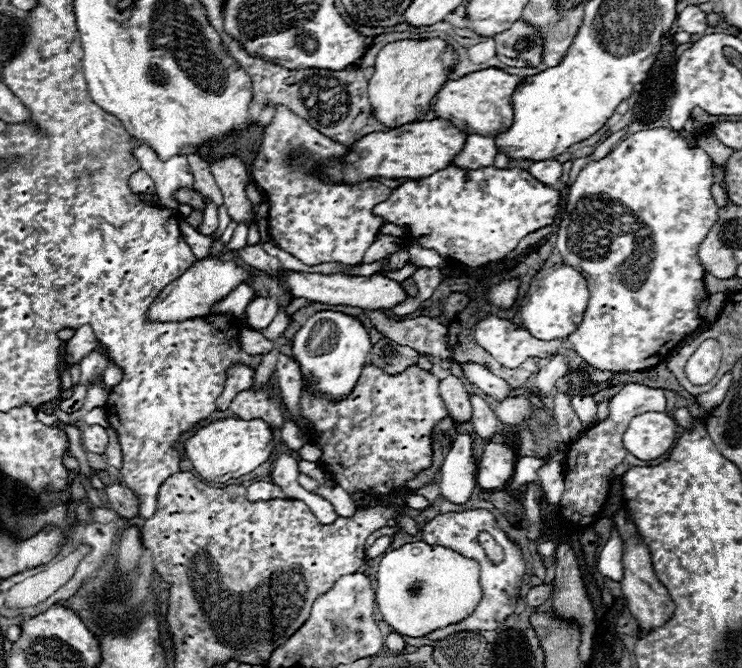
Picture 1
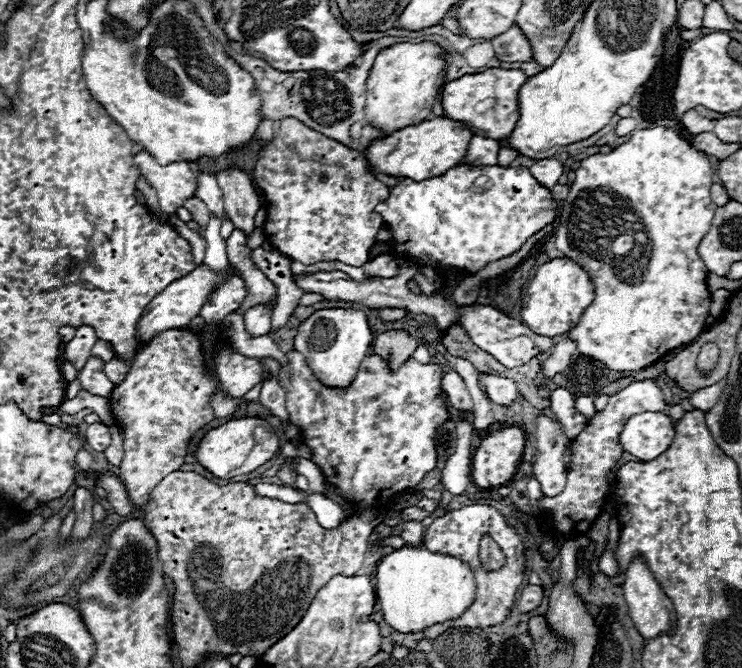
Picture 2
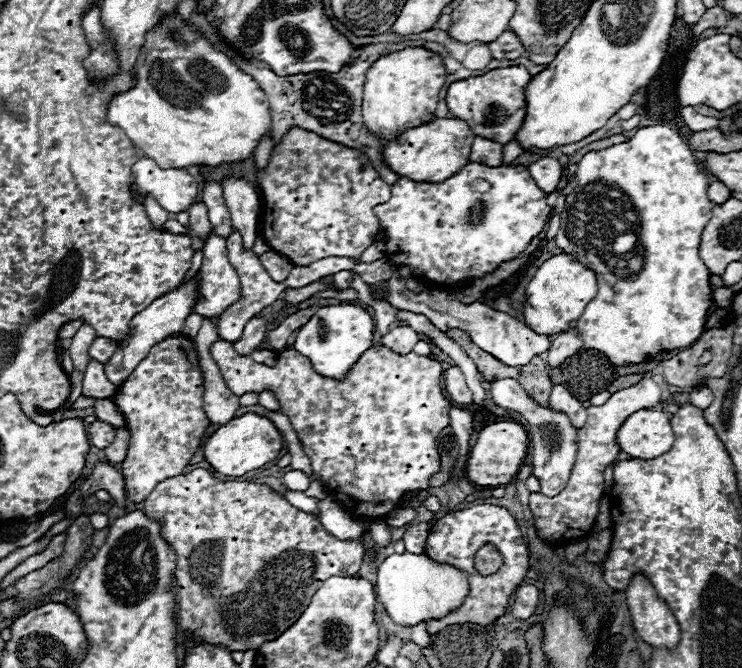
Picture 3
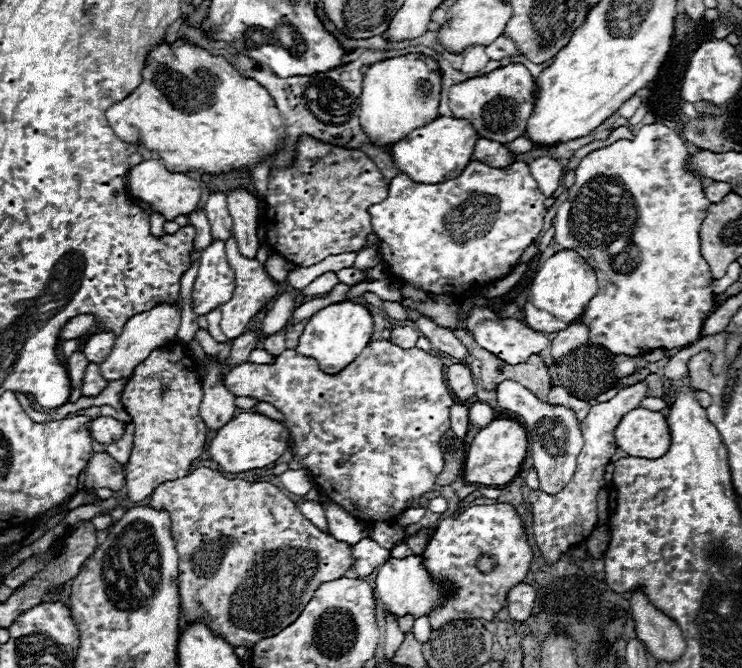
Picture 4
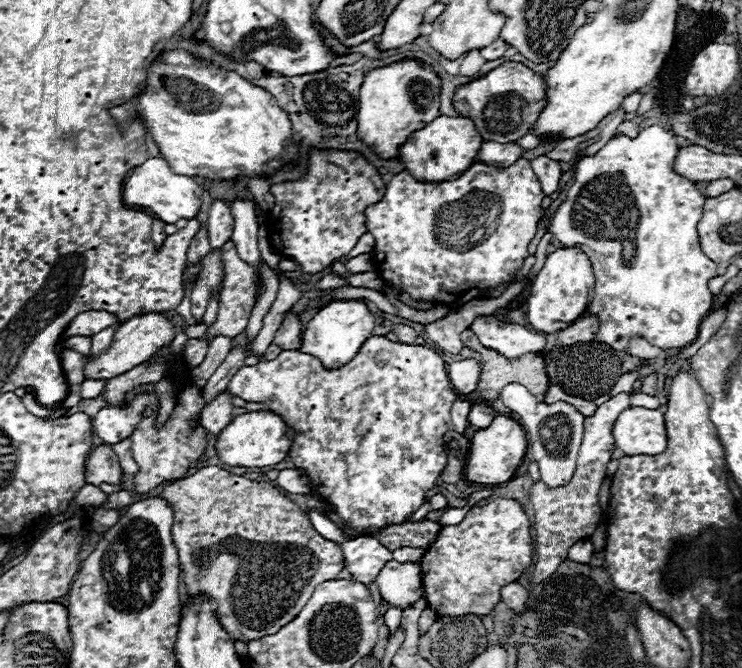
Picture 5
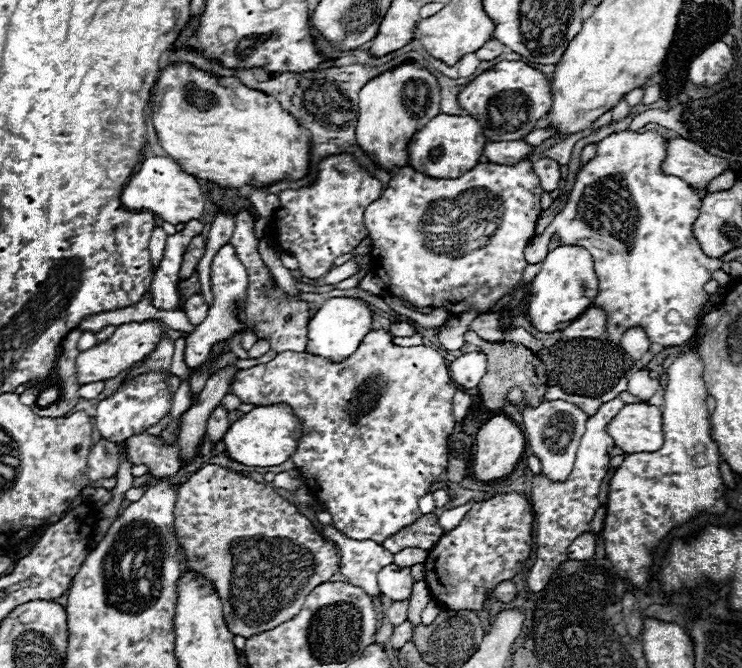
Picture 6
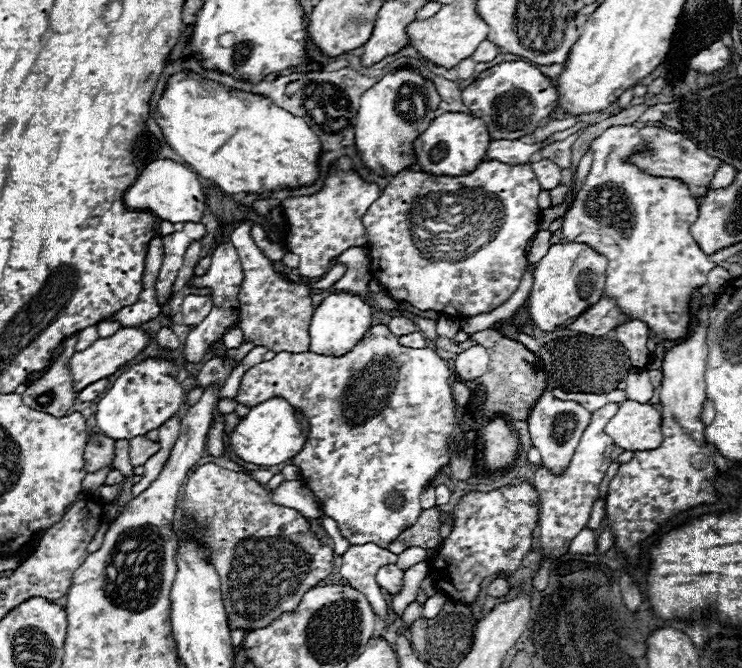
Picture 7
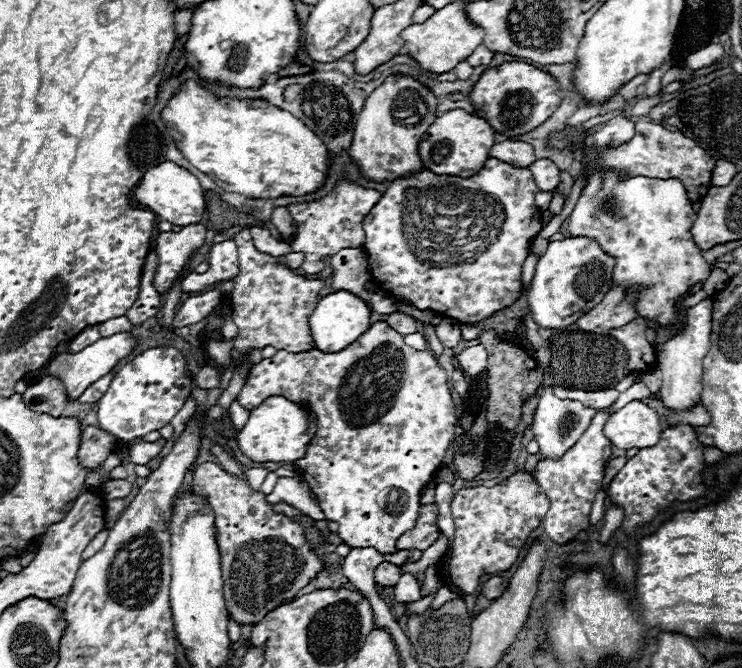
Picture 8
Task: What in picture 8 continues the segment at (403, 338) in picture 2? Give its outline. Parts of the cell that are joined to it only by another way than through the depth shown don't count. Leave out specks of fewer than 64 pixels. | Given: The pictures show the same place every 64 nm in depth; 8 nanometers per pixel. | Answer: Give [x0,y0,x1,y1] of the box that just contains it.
[386,312,420,334]

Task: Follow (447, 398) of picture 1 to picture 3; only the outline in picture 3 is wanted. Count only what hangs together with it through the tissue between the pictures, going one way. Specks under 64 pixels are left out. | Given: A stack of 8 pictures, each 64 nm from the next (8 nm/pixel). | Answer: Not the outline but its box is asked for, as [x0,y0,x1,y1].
[444,366,472,406]

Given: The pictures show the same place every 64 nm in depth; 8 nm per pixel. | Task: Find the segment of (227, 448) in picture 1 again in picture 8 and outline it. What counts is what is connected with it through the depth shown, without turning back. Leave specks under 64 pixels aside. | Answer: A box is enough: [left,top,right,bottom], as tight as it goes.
[238,396,312,462]

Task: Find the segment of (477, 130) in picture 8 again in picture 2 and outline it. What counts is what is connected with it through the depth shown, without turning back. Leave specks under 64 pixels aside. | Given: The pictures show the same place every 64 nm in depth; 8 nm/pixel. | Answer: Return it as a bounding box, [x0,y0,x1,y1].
[362,116,472,182]

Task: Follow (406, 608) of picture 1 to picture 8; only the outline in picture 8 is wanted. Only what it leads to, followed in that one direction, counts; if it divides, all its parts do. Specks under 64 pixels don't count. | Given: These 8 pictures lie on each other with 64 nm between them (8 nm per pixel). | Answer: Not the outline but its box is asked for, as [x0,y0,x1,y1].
[374,562,400,586]

